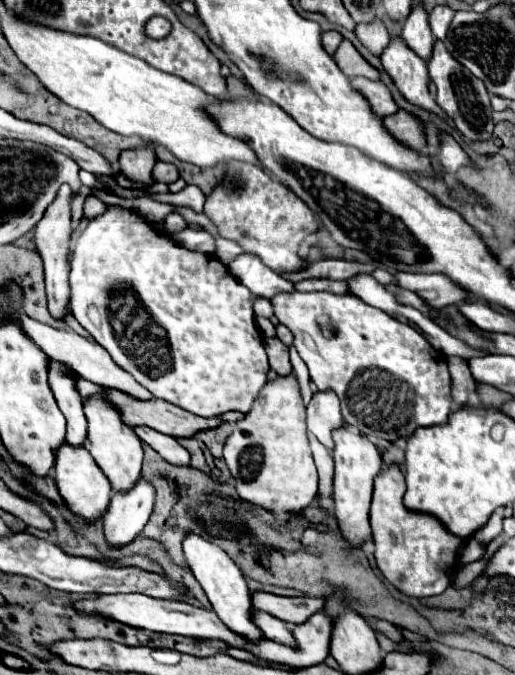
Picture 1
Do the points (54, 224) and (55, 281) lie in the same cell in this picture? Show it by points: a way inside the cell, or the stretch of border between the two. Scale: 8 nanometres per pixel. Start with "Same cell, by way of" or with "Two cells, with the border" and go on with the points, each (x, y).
Same cell, by way of (59, 264)

